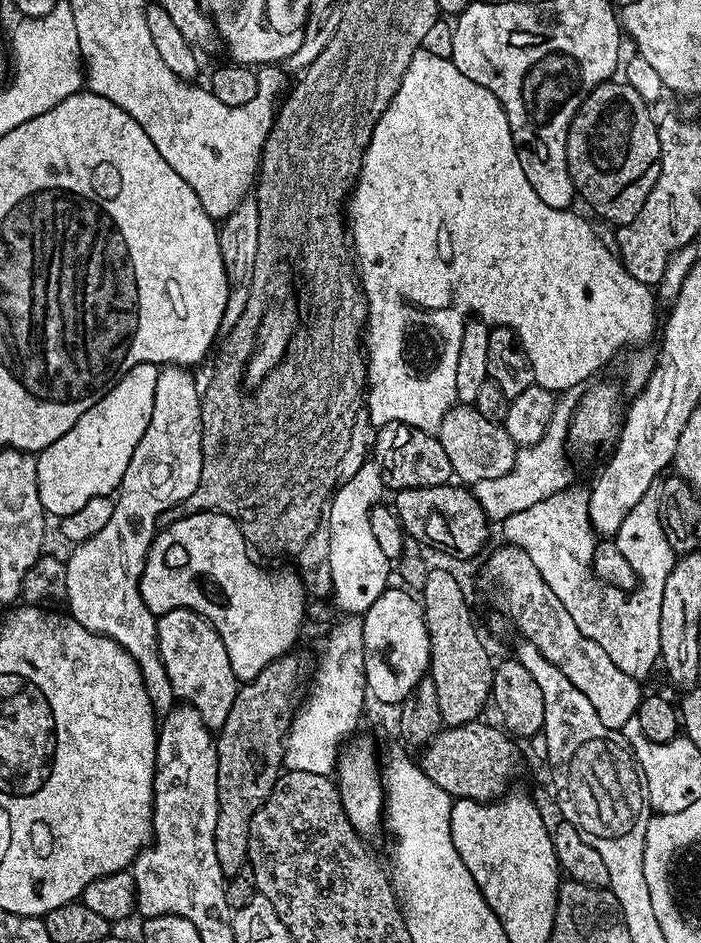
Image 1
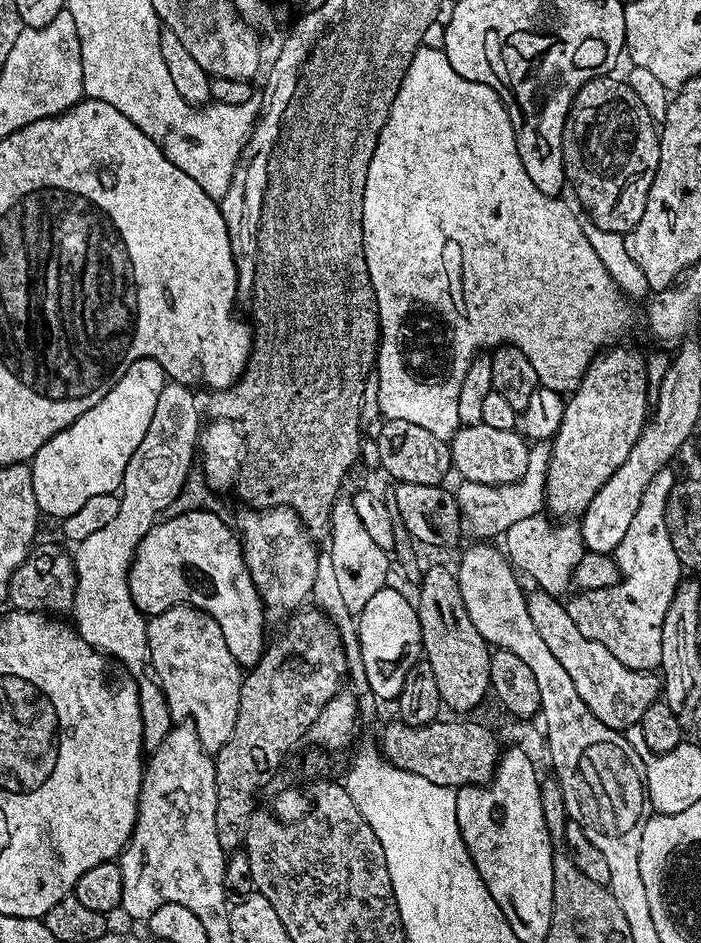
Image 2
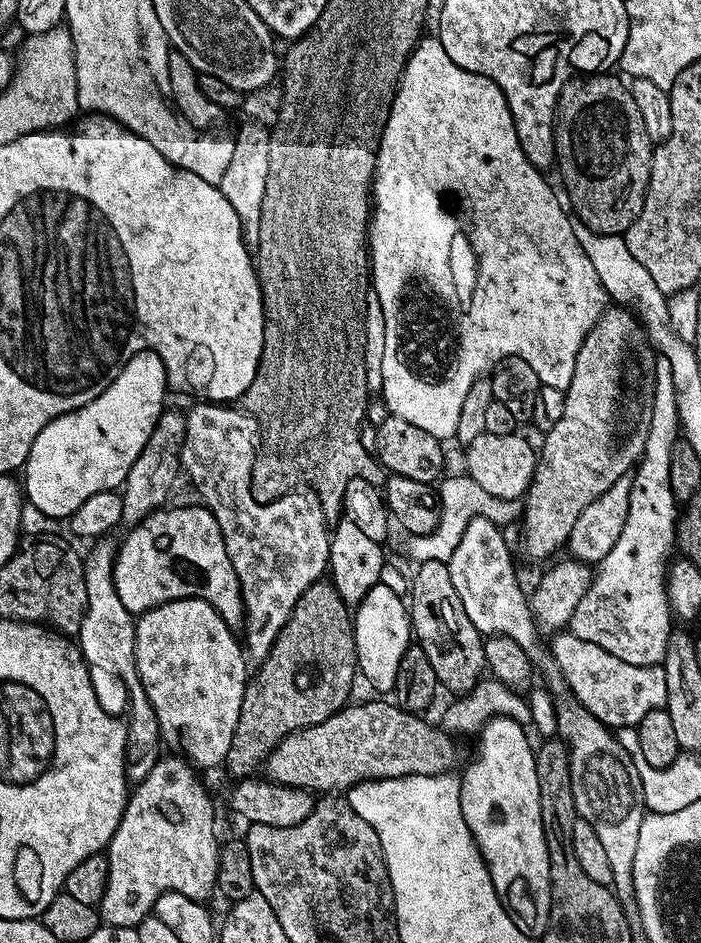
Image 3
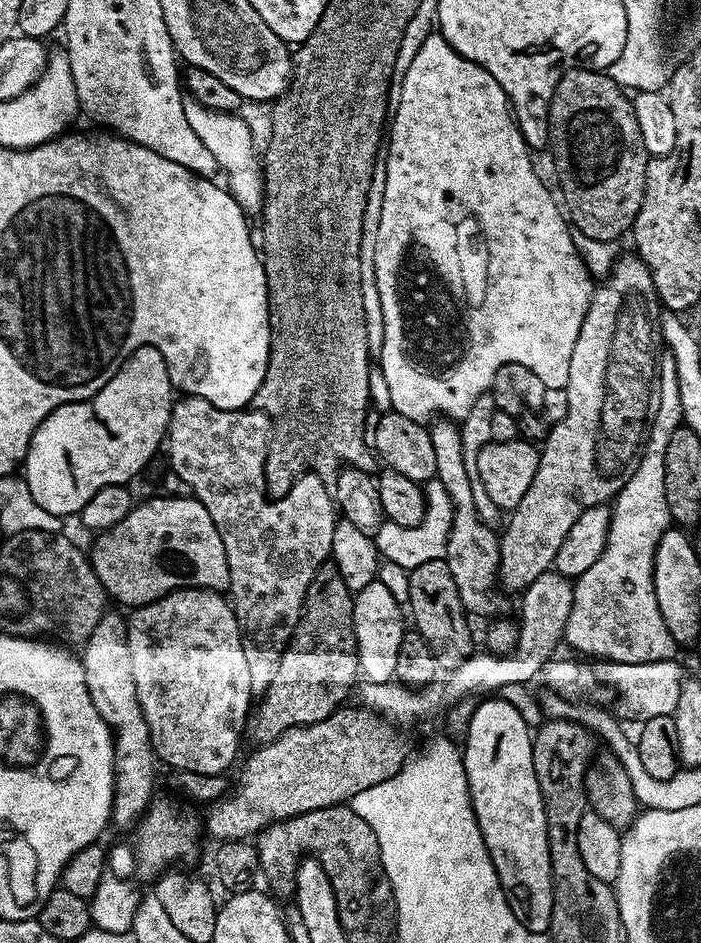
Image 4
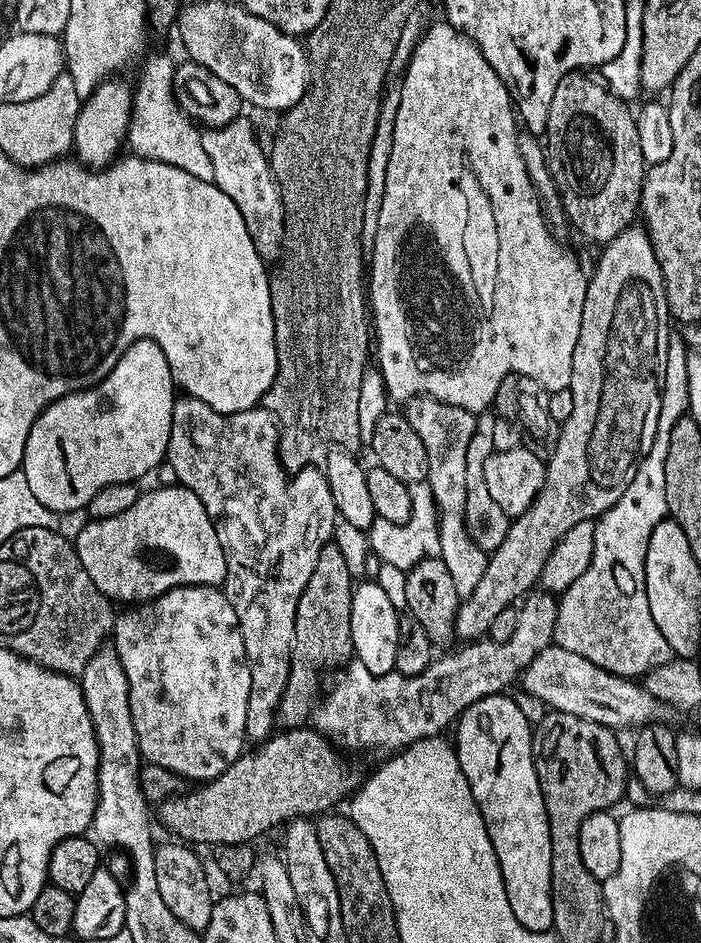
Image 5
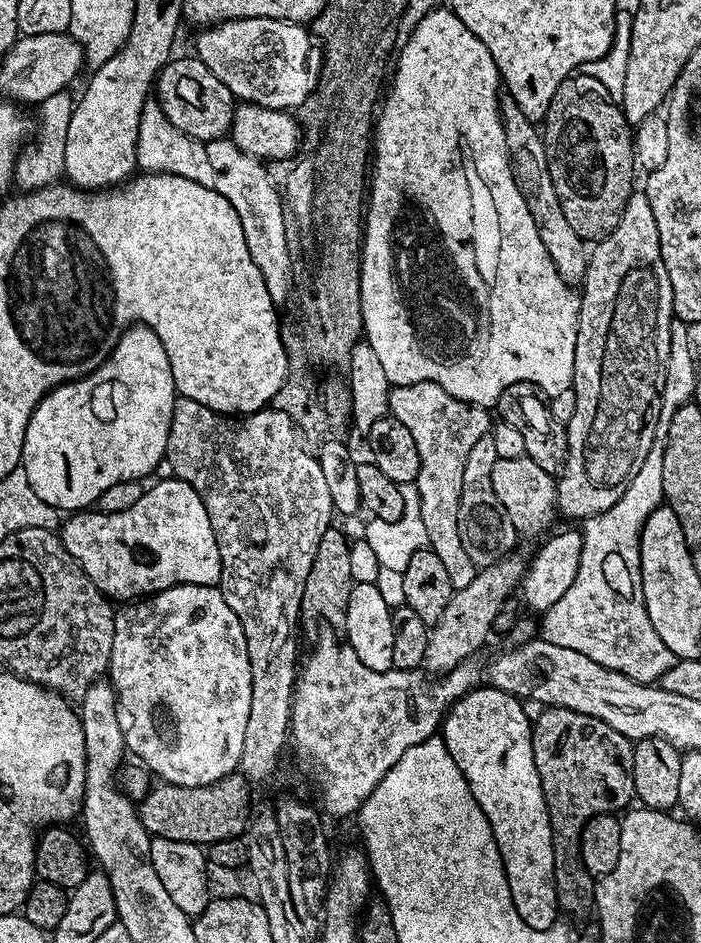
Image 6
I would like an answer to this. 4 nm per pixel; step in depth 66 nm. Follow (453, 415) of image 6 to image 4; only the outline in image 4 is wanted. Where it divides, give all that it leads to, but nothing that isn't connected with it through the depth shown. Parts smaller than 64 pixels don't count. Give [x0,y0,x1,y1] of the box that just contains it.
[430,418,500,613]

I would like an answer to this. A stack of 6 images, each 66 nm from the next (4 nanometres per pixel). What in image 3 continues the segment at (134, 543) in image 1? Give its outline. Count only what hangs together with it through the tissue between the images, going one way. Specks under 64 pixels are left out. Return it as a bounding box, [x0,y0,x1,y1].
[78,410,186,782]

